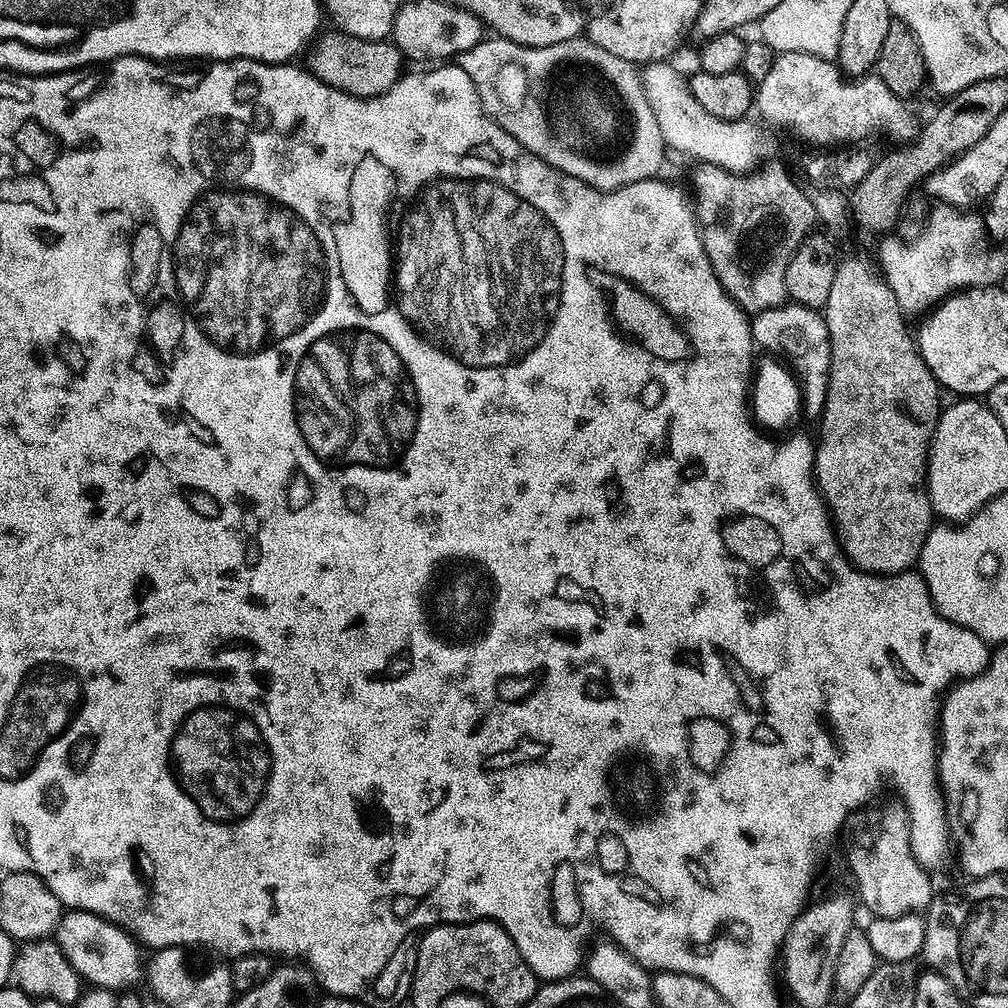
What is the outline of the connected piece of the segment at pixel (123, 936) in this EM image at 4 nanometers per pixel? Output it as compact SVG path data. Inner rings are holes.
M79 910L65 911L61 915L59 924L56 925L54 939L62 954L66 954L66 962L70 962L70 966L74 966L81 981L87 982L91 987L122 990L132 985L130 983L139 976L141 979L141 945L123 928L103 920L101 916Z

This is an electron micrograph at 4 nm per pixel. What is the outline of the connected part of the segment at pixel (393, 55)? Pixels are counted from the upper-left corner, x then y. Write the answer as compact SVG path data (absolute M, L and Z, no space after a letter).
M339 30L319 35L309 47L307 69L323 84L352 96L381 96L393 87L402 74L404 57L400 49L389 41L354 38Z

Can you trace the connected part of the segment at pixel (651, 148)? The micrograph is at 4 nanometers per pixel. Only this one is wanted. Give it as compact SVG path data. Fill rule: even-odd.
M499 38L488 39L475 44L472 51L463 57L462 67L466 74L470 74L478 90L484 112L519 144L523 144L528 152L542 158L559 172L603 192L616 191L612 184L621 188L661 175L666 145L662 130L658 130L654 110L650 110L650 102L646 102L637 65L609 54L602 50L602 46L594 46L587 38L541 48L527 48ZM560 60L588 60L588 64L600 64L600 68L552 68L552 64L560 64Z

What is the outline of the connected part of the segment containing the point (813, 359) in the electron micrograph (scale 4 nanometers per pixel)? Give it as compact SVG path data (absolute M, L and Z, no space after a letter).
M785 302L776 308L768 308L751 317L752 339L765 348L765 353L779 358L799 380L802 393L802 412L806 417L819 417L824 410L828 371L830 370L830 334L823 315L817 309L807 308L795 302Z

